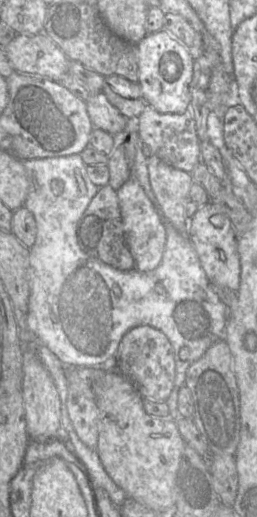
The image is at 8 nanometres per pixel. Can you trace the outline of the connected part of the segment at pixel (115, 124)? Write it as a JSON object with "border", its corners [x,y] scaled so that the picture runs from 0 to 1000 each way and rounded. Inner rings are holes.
{"border":[[[401,180],[374,182],[339,193],[335,207],[366,248],[444,261],[479,253],[494,242],[494,228],[420,195]]]}

